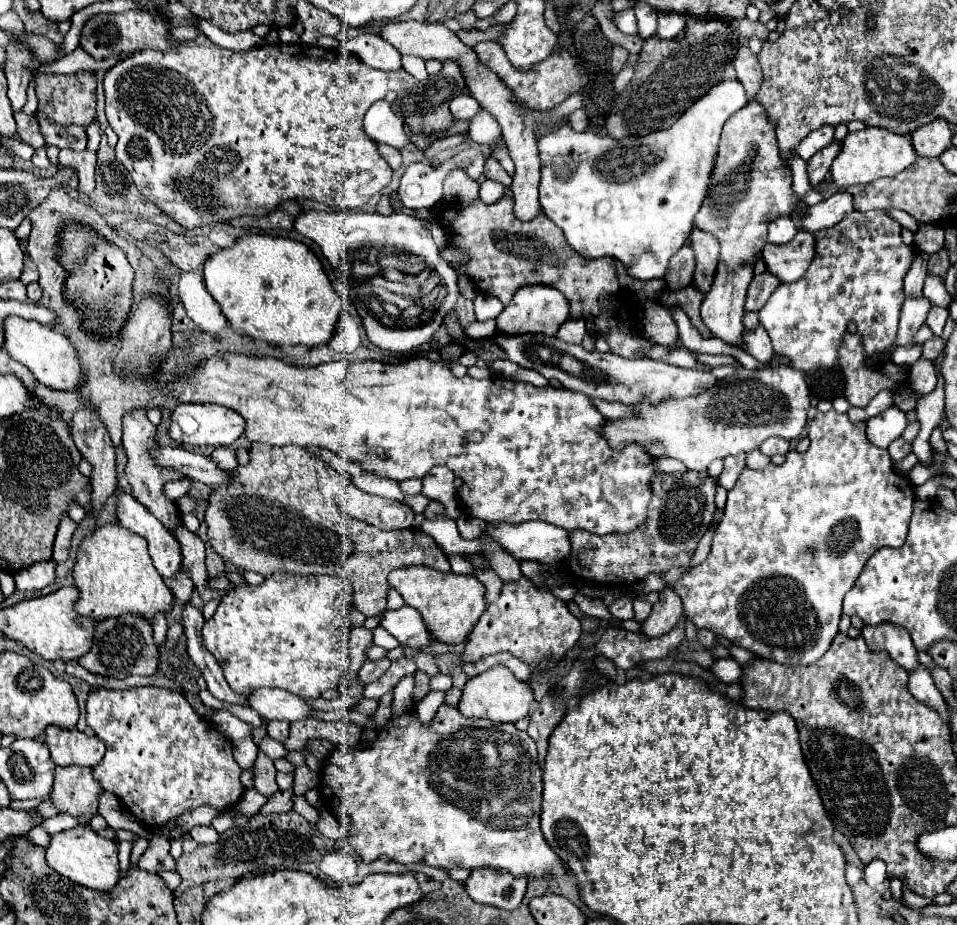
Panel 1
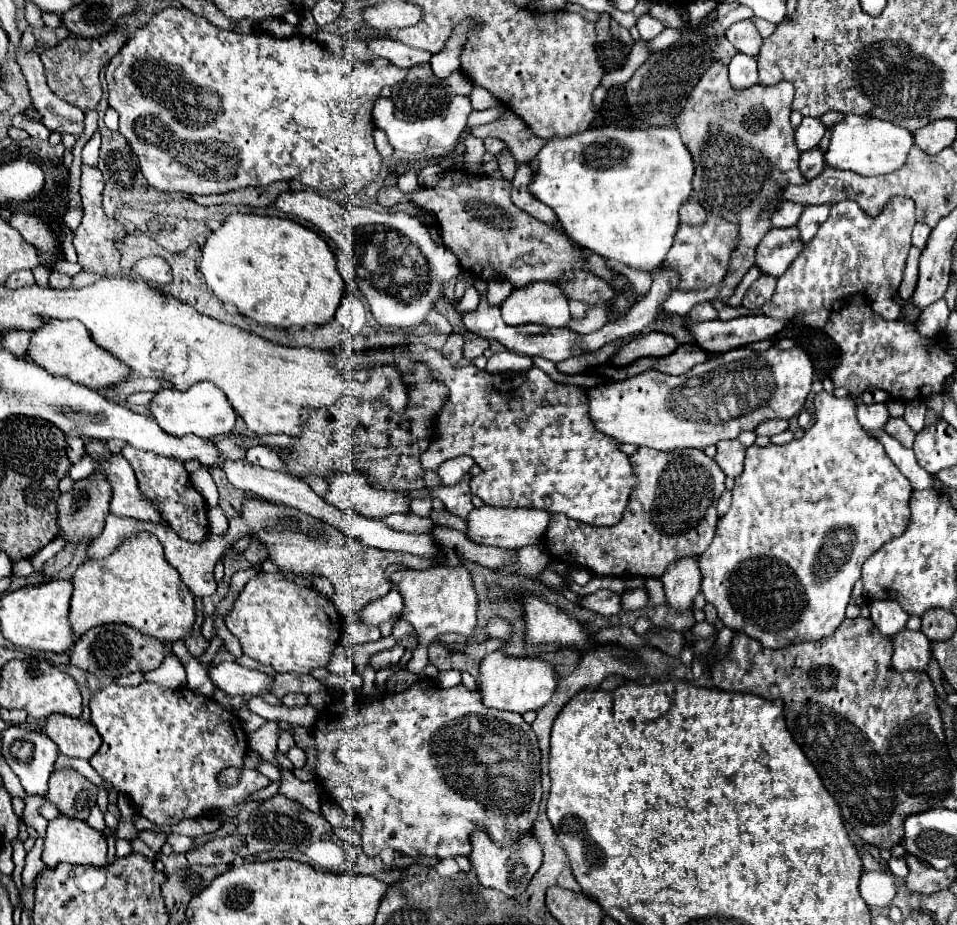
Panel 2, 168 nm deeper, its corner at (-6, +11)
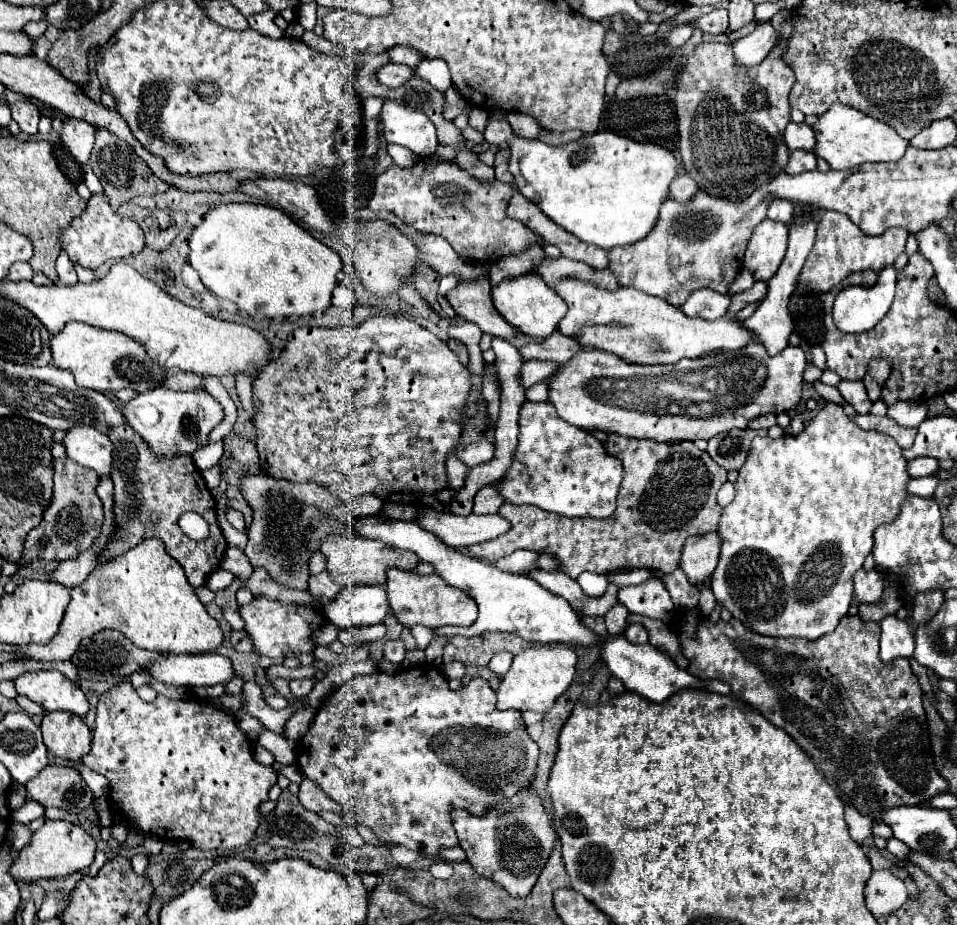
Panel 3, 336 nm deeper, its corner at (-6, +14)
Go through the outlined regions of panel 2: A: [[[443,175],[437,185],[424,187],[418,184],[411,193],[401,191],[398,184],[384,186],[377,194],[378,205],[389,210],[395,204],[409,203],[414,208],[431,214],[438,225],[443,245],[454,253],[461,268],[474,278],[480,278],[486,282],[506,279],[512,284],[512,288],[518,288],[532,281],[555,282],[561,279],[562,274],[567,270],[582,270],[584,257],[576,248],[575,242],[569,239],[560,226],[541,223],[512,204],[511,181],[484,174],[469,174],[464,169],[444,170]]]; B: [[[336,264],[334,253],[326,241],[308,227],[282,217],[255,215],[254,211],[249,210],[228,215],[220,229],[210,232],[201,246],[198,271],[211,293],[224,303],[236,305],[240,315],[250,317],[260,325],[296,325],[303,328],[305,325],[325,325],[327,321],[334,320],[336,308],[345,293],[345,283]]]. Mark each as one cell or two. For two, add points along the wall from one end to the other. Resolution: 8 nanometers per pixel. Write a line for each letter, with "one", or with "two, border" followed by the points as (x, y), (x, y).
A: one
B: one

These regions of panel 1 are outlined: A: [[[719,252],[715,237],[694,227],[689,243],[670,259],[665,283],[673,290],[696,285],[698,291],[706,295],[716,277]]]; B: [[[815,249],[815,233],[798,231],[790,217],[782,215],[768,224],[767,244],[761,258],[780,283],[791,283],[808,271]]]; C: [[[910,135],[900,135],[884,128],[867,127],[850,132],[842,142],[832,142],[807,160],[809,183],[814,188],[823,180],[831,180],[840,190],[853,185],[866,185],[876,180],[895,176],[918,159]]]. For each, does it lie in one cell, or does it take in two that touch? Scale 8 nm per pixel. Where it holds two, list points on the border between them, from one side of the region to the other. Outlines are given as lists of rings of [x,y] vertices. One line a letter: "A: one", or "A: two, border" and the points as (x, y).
A: two, border (688, 244), (694, 252), (693, 284)
B: two, border (798, 231), (785, 243), (767, 243)
C: two, border (842, 142), (829, 167), (829, 178)

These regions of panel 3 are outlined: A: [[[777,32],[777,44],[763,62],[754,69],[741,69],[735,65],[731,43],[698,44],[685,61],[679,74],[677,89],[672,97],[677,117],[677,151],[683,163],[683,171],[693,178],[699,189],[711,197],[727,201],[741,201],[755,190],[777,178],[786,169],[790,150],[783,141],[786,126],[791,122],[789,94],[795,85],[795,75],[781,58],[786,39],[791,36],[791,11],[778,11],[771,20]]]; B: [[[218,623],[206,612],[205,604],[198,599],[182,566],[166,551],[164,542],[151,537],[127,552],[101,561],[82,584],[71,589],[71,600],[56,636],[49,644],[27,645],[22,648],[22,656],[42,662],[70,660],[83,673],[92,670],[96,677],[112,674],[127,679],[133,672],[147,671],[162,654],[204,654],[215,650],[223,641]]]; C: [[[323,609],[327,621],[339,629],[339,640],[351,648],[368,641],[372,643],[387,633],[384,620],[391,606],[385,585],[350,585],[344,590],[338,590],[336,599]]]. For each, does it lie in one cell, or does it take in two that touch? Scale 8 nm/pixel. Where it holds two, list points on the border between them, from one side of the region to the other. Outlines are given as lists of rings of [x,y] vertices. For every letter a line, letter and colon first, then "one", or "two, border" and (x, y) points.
A: one
B: two, border (161, 654), (154, 650), (139, 647), (117, 629), (107, 628), (84, 638), (68, 659)
C: two, border (383, 623), (353, 625), (339, 630)

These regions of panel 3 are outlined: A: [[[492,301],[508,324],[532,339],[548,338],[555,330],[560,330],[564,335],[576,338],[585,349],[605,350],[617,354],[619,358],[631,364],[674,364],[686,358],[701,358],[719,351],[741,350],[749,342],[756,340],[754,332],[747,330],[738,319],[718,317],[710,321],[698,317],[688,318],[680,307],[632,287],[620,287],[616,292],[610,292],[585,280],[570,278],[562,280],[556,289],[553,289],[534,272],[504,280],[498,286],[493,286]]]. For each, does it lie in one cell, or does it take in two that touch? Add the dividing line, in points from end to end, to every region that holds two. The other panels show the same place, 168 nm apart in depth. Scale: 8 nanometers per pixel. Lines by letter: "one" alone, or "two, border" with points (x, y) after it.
A: two, border (555, 289), (567, 306), (564, 316), (557, 324), (557, 329)

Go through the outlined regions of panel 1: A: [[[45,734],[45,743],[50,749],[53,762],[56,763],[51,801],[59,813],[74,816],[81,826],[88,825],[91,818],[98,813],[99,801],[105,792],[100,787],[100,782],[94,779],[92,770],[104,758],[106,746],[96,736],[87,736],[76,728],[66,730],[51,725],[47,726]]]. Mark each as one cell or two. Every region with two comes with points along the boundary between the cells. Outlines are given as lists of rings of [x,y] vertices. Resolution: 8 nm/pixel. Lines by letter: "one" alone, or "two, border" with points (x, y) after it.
A: two, border (56, 765), (89, 766), (92, 768)

